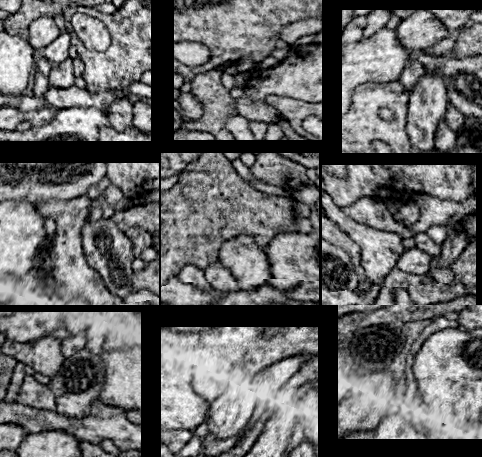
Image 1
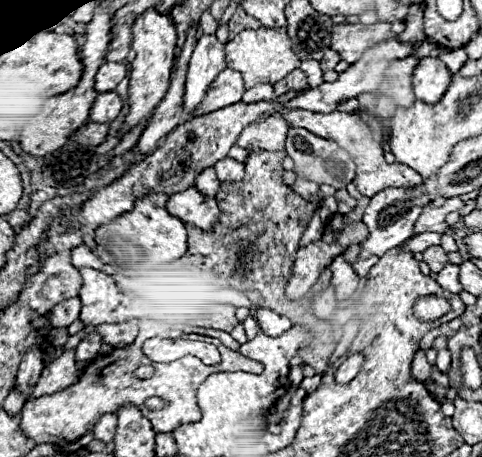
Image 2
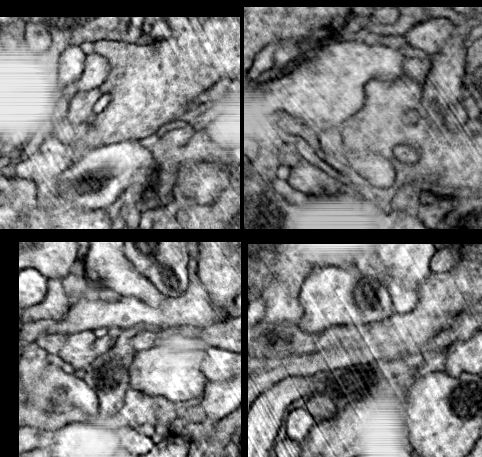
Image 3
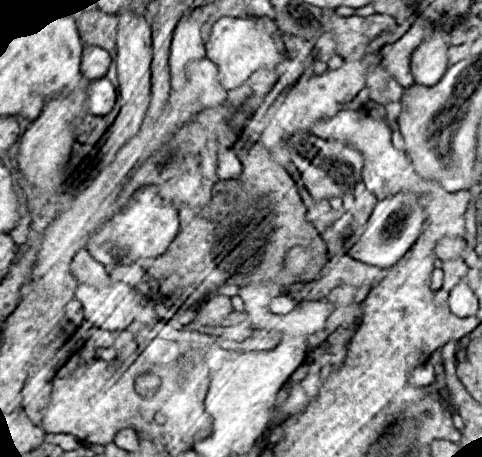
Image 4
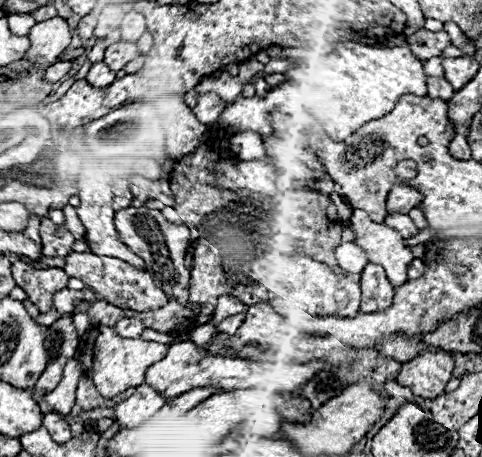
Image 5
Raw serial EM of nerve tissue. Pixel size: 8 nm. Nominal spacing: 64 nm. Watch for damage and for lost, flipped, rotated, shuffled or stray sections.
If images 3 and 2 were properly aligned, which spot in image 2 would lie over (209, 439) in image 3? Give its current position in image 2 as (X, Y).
(203, 9)

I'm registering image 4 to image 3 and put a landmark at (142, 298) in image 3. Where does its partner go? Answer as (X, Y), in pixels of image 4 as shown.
(319, 118)

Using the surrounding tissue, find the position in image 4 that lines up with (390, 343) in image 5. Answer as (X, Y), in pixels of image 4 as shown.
(39, 249)

